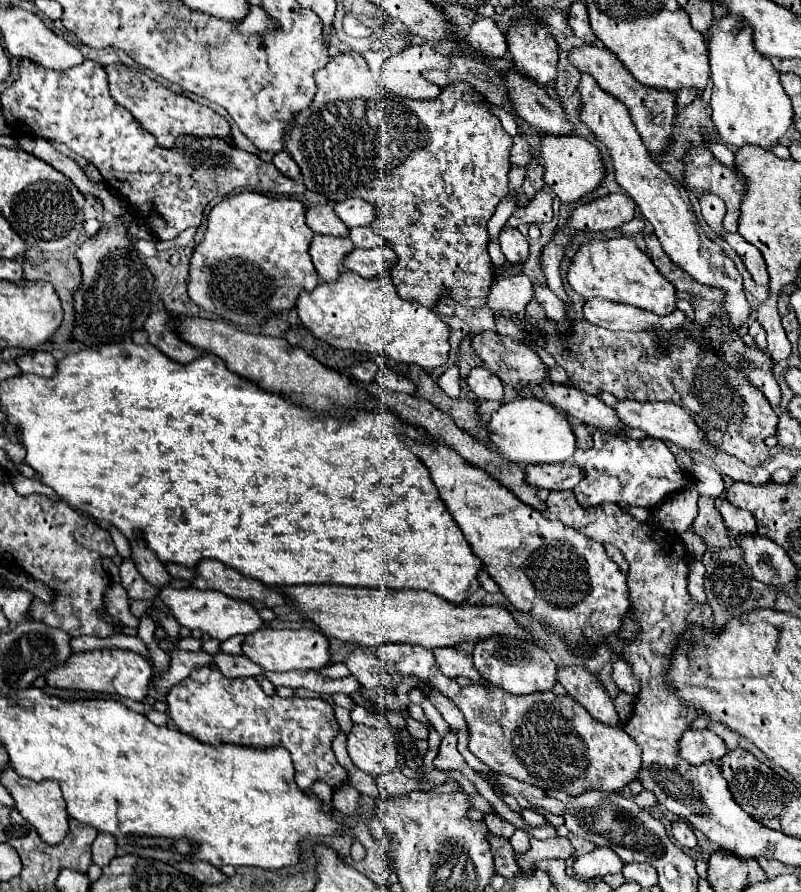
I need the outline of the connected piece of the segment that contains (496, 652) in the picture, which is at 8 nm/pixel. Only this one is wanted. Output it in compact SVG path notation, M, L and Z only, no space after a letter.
M486 637L474 645L472 657L474 657L474 667L478 669L480 677L508 693L526 695L526 693L534 693L534 691L550 691L556 683L554 661L542 647L538 647L530 639Z

